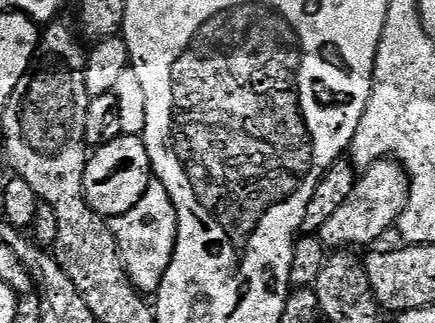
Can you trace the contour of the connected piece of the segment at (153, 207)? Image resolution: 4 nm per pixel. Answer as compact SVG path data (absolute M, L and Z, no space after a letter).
M149 186L138 206L126 210L126 214L111 217L110 227L120 251L120 260L136 291L155 294L170 266L178 238L176 207L168 191L159 186Z

